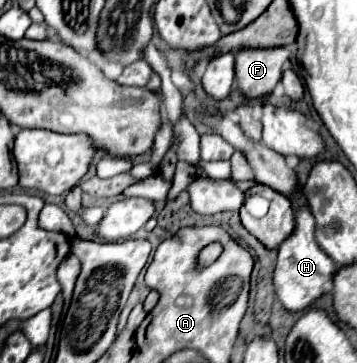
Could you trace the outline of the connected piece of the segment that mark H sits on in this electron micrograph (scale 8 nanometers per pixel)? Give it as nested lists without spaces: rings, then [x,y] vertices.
[[[293,203],[295,209],[295,221],[297,227],[293,235],[279,247],[279,257],[277,265],[273,271],[273,287],[275,287],[275,297],[281,301],[281,305],[287,311],[303,311],[311,305],[315,305],[331,287],[331,279],[337,271],[335,263],[321,251],[321,247],[315,241],[315,217],[311,215],[309,209],[303,209],[299,203]]]

